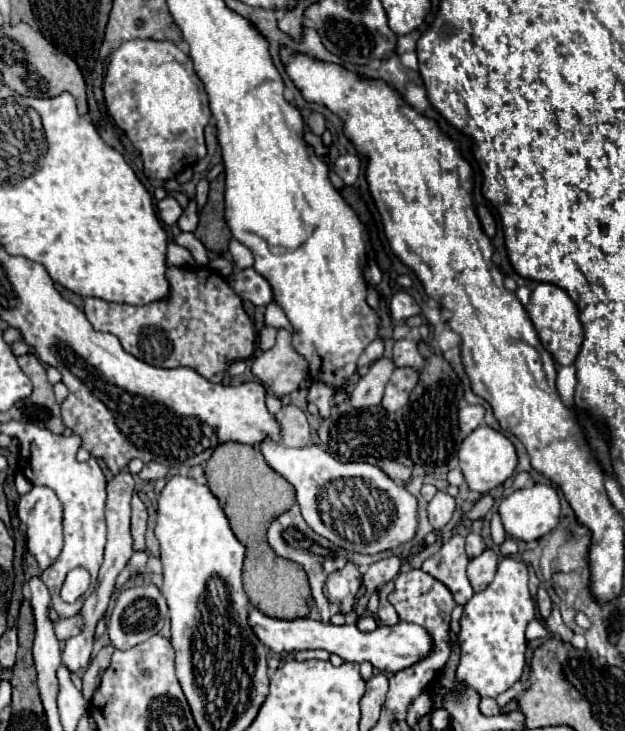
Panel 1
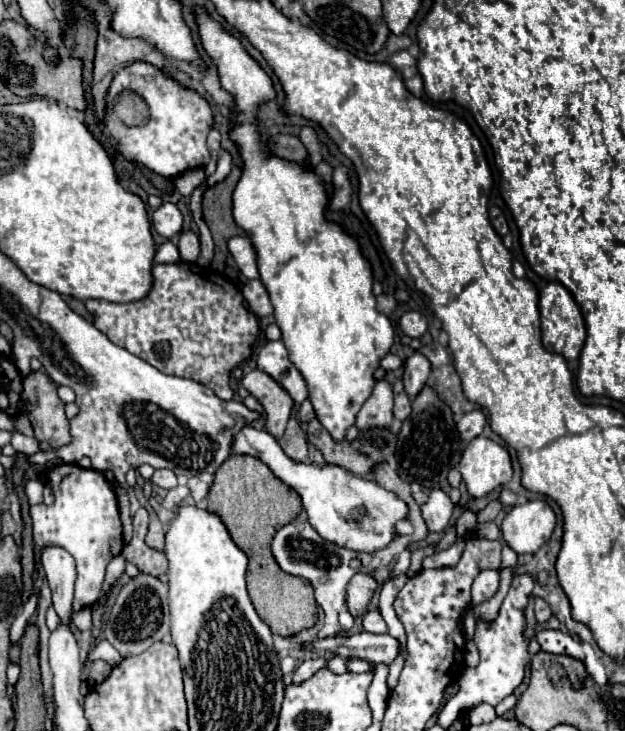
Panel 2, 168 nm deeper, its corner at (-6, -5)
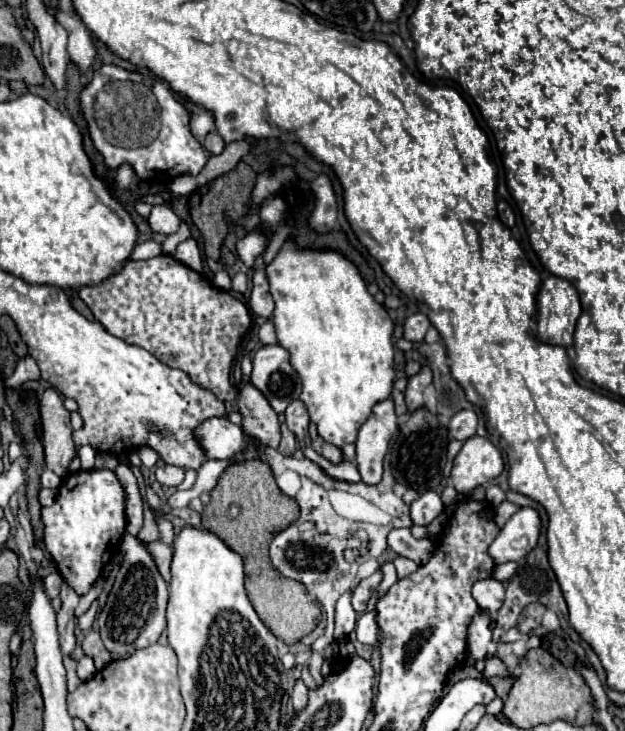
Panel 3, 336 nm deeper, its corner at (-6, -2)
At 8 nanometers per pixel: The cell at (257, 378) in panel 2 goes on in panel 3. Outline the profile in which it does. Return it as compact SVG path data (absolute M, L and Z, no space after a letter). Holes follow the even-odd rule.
M245 383L239 391L239 411L243 413L243 429L251 437L255 437L261 445L279 447L281 441L281 425L275 409L267 405L267 399L255 385Z

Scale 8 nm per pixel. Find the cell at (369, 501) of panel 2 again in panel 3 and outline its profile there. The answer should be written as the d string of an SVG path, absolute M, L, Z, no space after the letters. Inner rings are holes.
M215 417L215 419L207 419L203 421L195 433L199 435L201 439L201 445L207 453L209 459L231 459L247 449L257 449L261 445L255 445L255 441L247 441L247 433L243 433L243 427L241 425L233 425L229 419L223 419L223 417Z

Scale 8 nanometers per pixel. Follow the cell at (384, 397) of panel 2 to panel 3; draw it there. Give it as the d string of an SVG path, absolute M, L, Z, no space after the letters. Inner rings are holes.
M379 401L371 411L371 417L363 423L357 435L357 469L361 479L369 485L381 481L383 457L387 453L391 437L397 433L397 415L393 401Z

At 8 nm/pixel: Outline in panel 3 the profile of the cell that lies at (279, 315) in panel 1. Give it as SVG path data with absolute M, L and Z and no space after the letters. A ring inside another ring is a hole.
M265 321L261 327L259 327L259 339L263 345L273 345L277 343L277 337L275 337L275 327L273 327L273 321Z

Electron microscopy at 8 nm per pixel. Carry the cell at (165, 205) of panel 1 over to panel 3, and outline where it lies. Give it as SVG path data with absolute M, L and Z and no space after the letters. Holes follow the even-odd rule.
M155 205L151 215L149 215L149 225L153 229L153 233L163 233L163 235L171 235L179 229L179 217L175 215L175 211L167 205Z

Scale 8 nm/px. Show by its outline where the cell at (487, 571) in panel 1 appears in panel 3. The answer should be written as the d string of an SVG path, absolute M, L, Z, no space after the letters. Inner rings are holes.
M489 577L489 579L479 579L473 585L473 597L481 609L491 611L493 615L499 611L505 599L505 587L501 581Z

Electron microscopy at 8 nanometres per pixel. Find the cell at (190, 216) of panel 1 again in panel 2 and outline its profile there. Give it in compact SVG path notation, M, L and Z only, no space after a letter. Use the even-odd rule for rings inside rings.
M189 230L189 232L183 232L181 238L179 238L179 256L183 262L197 262L199 258L199 238Z

